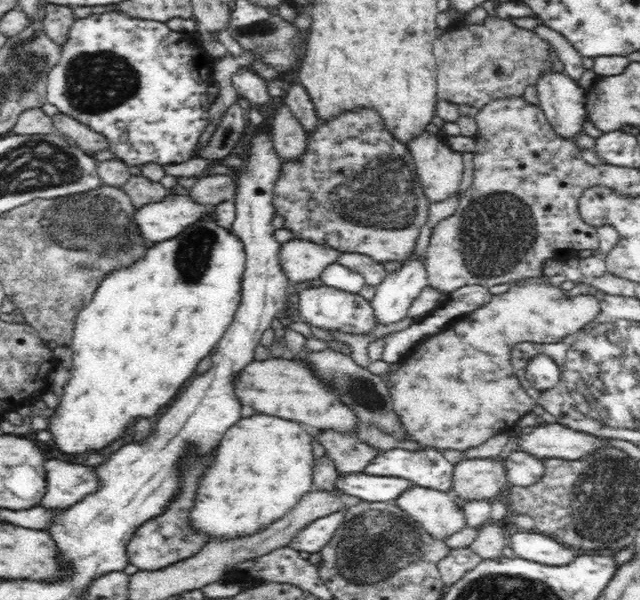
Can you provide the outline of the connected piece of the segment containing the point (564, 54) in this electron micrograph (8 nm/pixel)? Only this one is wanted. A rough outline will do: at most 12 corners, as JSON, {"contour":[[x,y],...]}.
{"contour":[[540,24],[533,29],[549,41],[564,72],[578,84],[582,54],[561,34]]}

